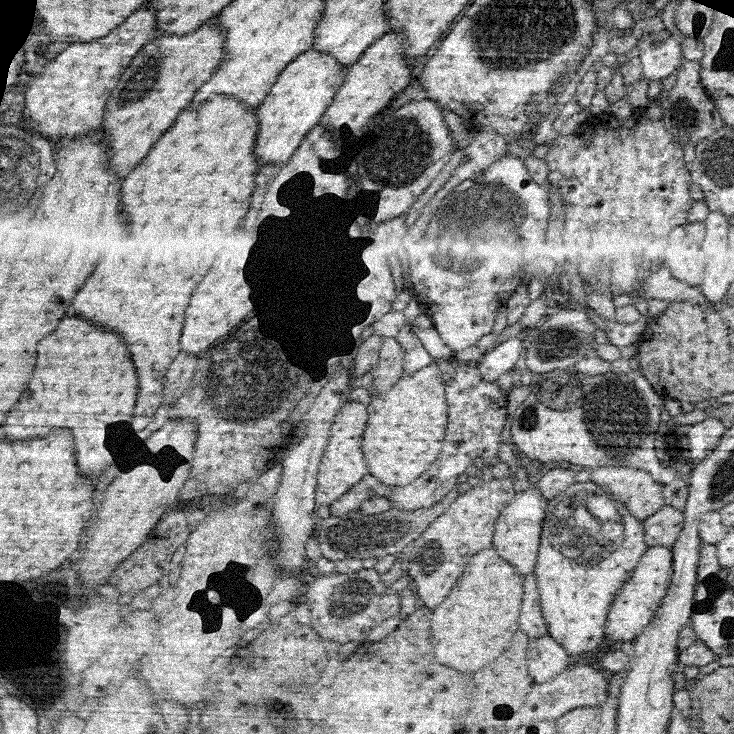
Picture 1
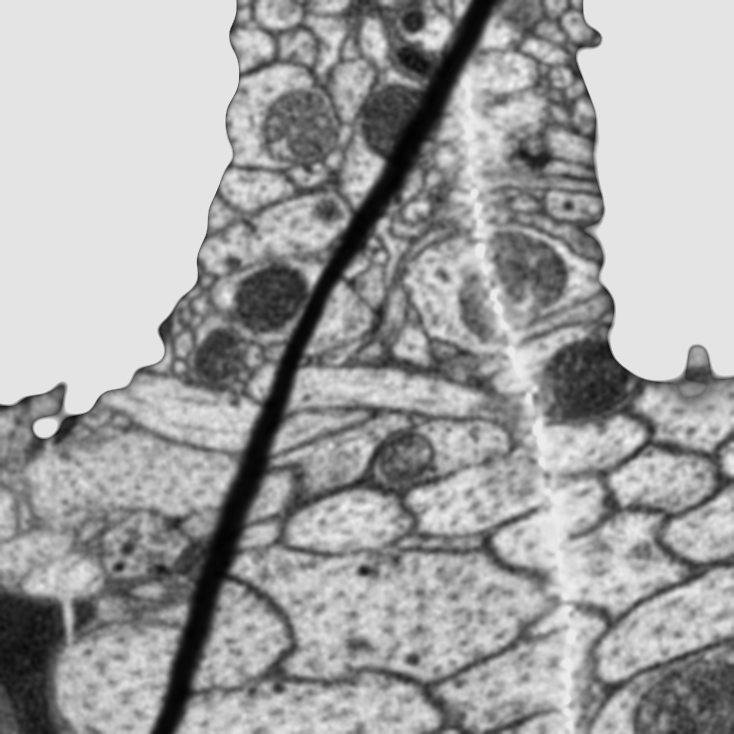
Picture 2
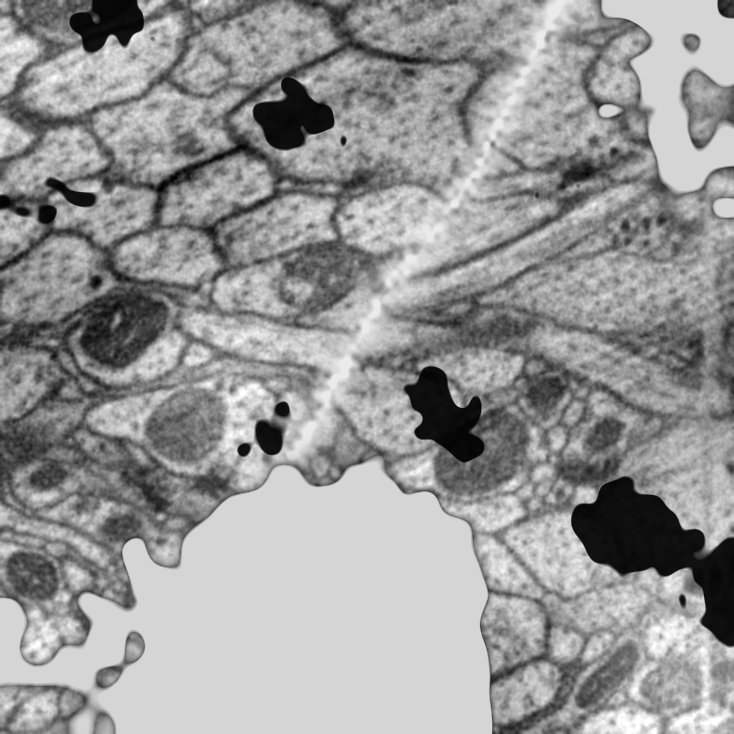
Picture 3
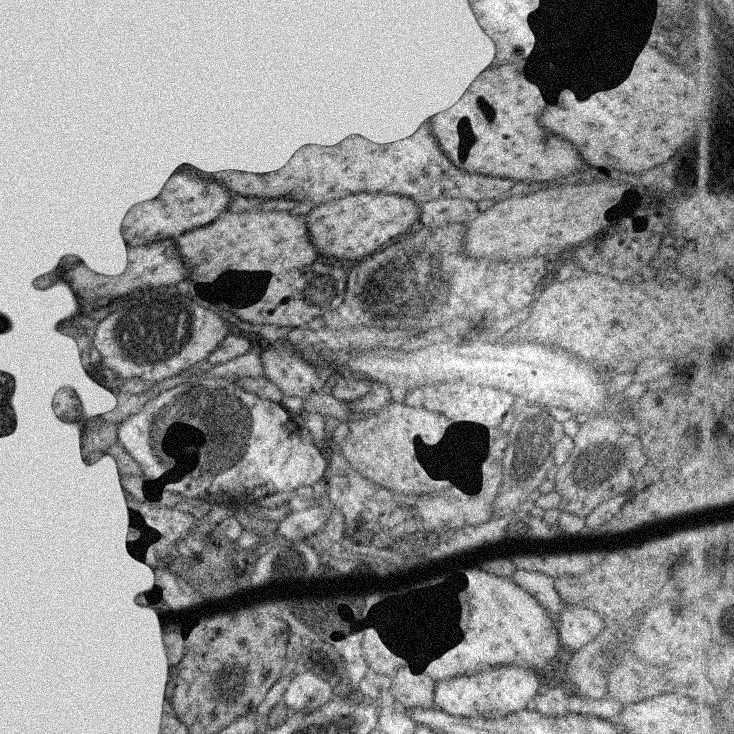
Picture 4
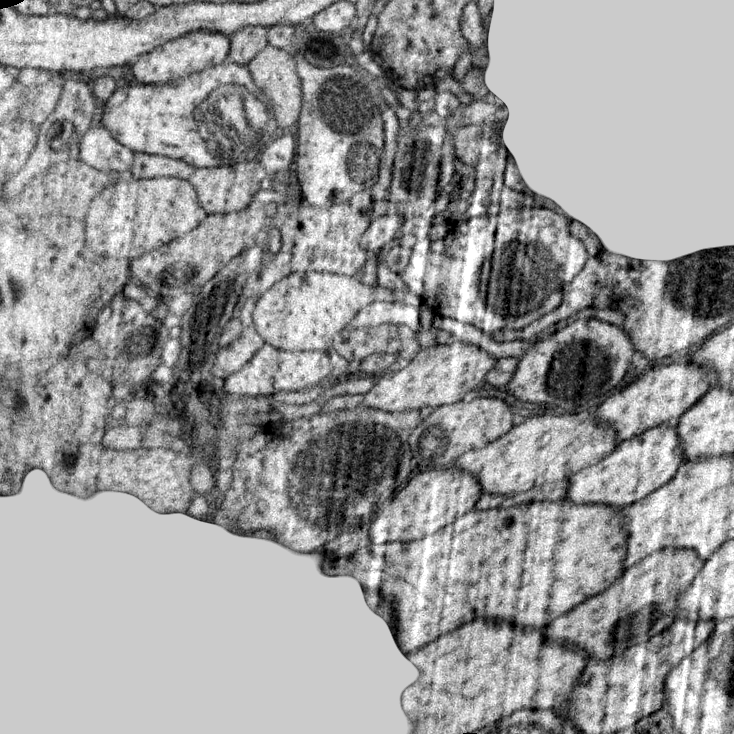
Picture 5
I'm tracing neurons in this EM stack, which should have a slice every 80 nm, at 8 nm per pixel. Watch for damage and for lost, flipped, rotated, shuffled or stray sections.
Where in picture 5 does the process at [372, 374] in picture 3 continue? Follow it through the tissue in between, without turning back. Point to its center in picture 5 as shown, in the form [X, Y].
[305, 311]

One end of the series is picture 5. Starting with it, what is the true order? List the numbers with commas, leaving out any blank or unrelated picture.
5, 1, 4, 2, 3

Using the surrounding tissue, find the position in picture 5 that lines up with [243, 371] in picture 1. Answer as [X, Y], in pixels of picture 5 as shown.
[349, 481]

